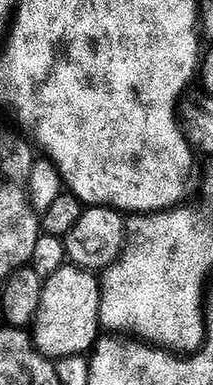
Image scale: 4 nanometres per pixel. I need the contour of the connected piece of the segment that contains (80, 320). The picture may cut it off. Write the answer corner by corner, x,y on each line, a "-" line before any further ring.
64,263
48,277
48,282
38,293
38,304
34,310
30,332
36,350
43,357
61,359
63,357
91,354
96,342
102,336
100,324
101,278
95,272
80,269
71,263

